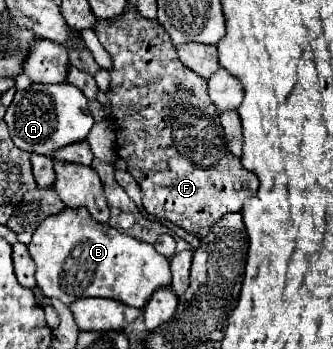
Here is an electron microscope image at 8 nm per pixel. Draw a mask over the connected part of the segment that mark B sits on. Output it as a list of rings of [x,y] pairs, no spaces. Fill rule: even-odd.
[[[65,208],[61,214],[45,218],[31,238],[29,254],[37,264],[37,286],[41,292],[47,298],[59,298],[67,306],[77,298],[99,296],[145,308],[157,290],[171,288],[171,268],[165,256],[157,254],[151,244],[93,220],[87,208]],[[65,260],[67,284],[63,280]]]

